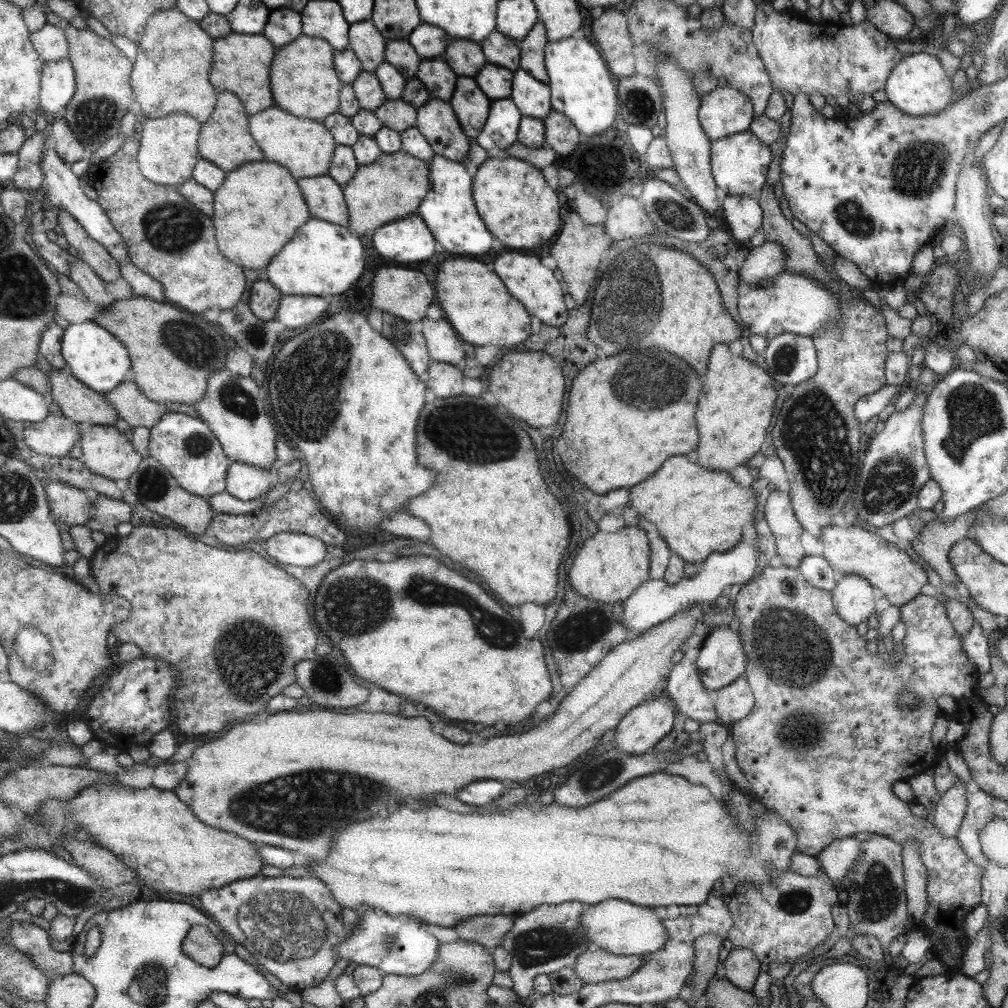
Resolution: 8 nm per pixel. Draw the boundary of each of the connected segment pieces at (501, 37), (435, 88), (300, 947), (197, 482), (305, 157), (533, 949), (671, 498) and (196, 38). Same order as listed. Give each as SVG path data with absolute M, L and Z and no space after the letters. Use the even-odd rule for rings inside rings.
M496 30L480 43L484 58L493 66L505 67L515 71L520 68L520 48L516 40L509 39L507 35Z
M442 58L423 59L420 61L416 77L426 88L431 98L449 102L455 92L456 73Z
M257 874L203 891L197 898L205 914L224 927L234 943L243 946L259 965L294 993L325 980L338 960L335 946L347 936L338 902L322 880L308 874L302 877Z
M179 413L163 414L159 422L150 428L147 454L189 494L209 497L227 489L228 468L232 462L202 419Z
M269 108L249 118L248 128L264 153L264 160L284 166L293 178L311 178L328 174L331 168L333 148L336 148L331 133L322 122L296 118L283 110Z
M564 902L556 905L540 904L528 913L513 916L507 934L501 938L496 951L510 957L507 970L511 988L519 998L532 997L532 981L536 975L551 974L564 967L573 967L581 952L591 950L585 932L579 922L579 913L587 908L582 902Z
M673 456L665 460L652 477L627 490L628 507L635 511L637 519L643 519L655 526L655 531L659 533L670 552L677 554L681 560L689 564L702 562L711 553L722 553L732 549L741 540L741 530L747 524L755 522L755 493L749 491L749 488L738 486L728 472L705 470L700 464L695 464L691 456Z
M176 8L171 11L159 11L148 18L142 28L141 40L137 44L137 56L133 61L133 90L137 90L137 102L147 118L163 118L174 113L193 114L193 118L200 124L209 121L217 91L212 83L207 82L212 66L212 43L214 42L206 32L203 32L197 22L181 14Z

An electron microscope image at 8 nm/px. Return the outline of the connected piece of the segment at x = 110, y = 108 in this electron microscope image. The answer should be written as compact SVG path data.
M69 26L66 32L71 46L70 60L76 72L77 88L73 100L65 109L64 117L76 137L88 148L89 152L99 150L103 142L119 134L121 118L125 118L131 106L129 70L131 60L117 48L116 44L91 30Z

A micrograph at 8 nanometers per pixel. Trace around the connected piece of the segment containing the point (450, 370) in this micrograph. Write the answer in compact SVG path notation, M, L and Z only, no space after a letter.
M429 361L426 370L428 379L425 386L429 387L432 398L457 396L462 390L462 372L454 365L444 362Z

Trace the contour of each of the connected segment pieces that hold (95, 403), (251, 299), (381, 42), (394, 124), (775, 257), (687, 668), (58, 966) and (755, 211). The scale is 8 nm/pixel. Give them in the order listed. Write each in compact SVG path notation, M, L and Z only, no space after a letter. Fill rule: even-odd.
M51 366L51 370L47 373L52 381L52 394L49 399L58 404L60 412L69 420L110 425L120 417L103 393L95 392L83 384L73 374L71 367L56 369Z
M257 280L251 284L247 304L255 318L275 320L282 295L269 281Z
M371 20L353 23L348 29L348 50L356 53L365 72L373 73L384 61L386 40Z
M399 98L385 100L373 111L373 115L380 120L383 126L400 133L415 125L416 110L416 107Z
M765 241L741 256L740 263L741 267L738 270L740 281L747 286L757 287L763 278L775 276L785 267L783 246L777 242Z
M681 657L669 671L664 692L672 699L676 714L695 722L717 722L713 694L704 690L695 662Z
M18 921L13 923L9 932L10 942L25 955L32 956L33 963L37 963L37 967L41 967L49 979L56 979L72 973L75 962L72 952L55 950L49 936L50 932L46 932L43 926Z
M739 194L727 196L720 207L720 220L723 228L740 244L749 240L763 224L763 211L760 203L748 196Z

